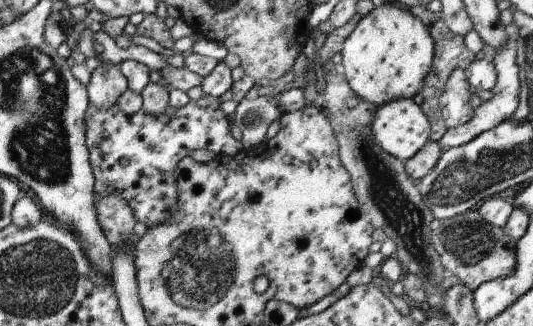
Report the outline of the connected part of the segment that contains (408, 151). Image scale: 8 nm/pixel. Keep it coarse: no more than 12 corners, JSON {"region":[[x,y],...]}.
{"region":[[412,98],[378,106],[382,150],[411,160],[431,140],[431,119]]}

